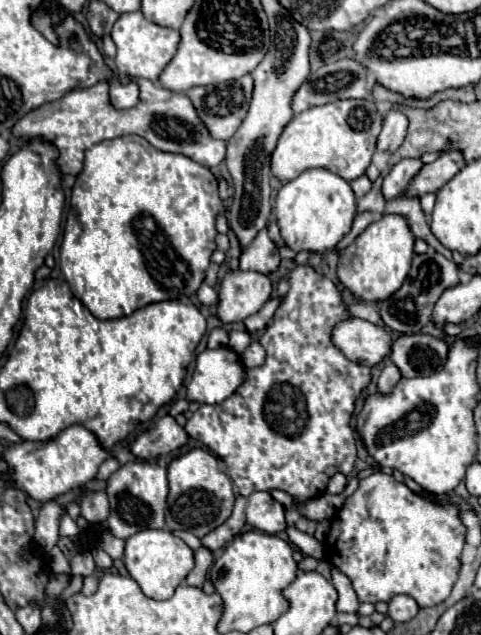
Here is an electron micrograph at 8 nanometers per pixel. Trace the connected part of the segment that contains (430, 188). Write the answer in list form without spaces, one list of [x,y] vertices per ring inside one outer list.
[[[443,152],[435,162],[425,164],[415,178],[411,180],[411,184],[407,186],[407,190],[403,192],[409,198],[421,198],[423,194],[429,192],[437,192],[443,184],[447,184],[461,168],[465,166],[463,156],[459,152]]]

